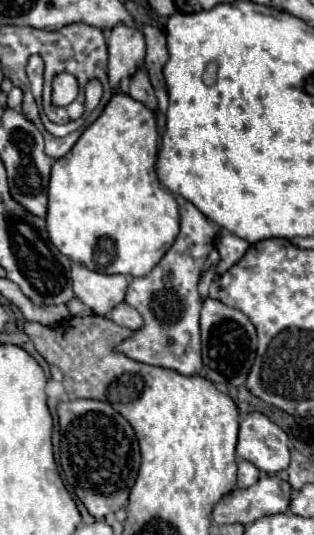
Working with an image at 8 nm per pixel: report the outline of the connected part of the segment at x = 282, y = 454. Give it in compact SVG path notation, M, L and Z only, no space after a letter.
M253 412L239 426L237 456L267 474L277 474L289 466L289 438L265 414Z

